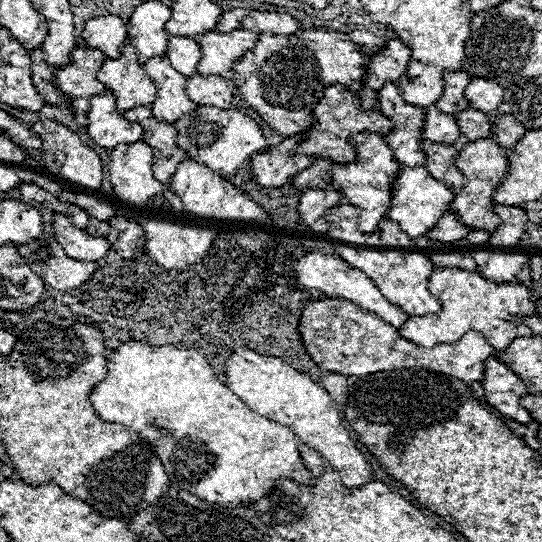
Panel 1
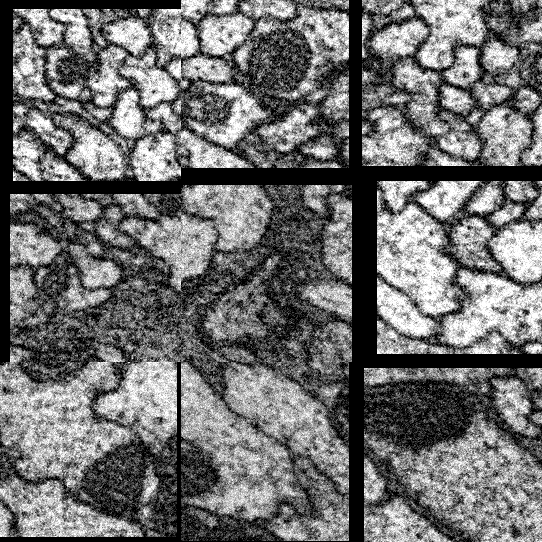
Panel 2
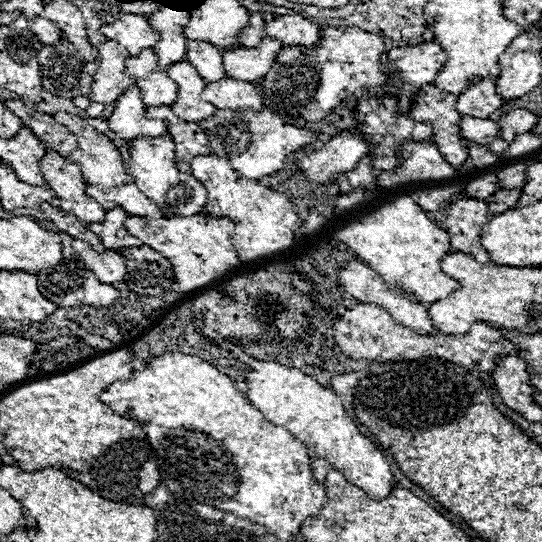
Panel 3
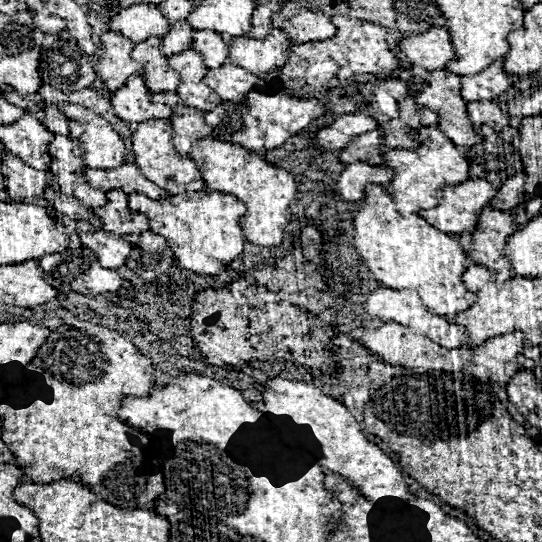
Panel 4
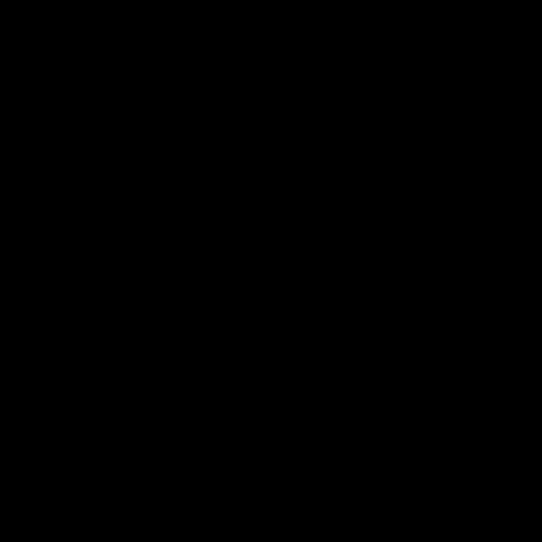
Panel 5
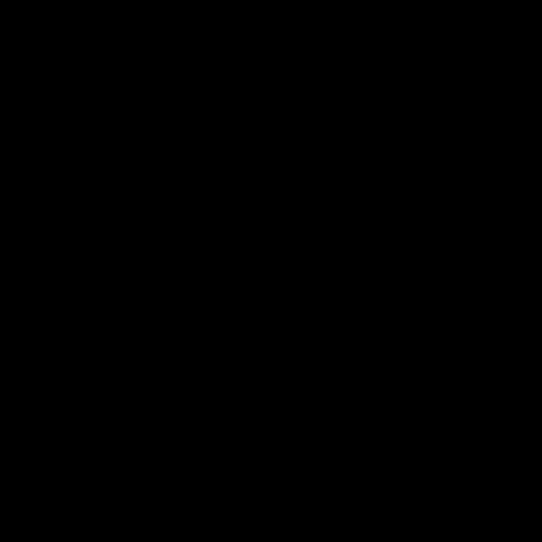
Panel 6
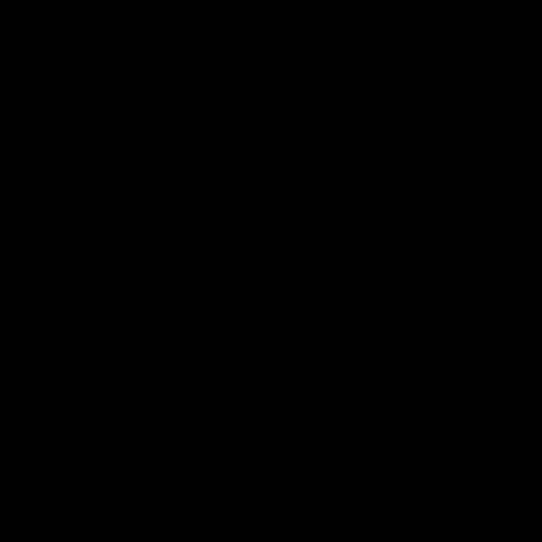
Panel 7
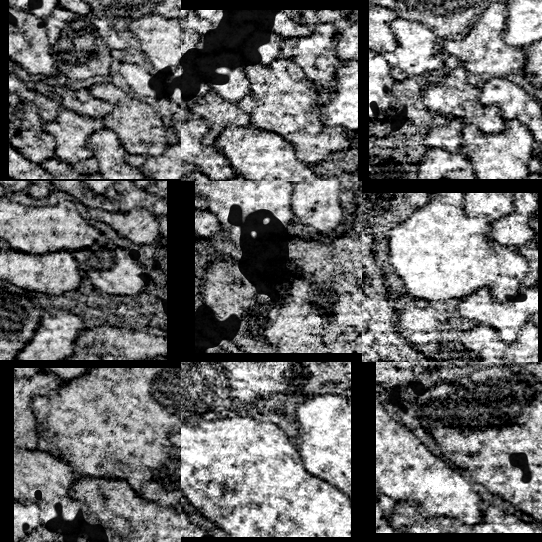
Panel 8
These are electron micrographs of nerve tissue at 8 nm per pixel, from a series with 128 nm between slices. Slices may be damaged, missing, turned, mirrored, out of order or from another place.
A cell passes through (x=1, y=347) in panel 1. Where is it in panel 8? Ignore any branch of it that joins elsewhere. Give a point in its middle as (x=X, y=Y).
(x=55, y=340)

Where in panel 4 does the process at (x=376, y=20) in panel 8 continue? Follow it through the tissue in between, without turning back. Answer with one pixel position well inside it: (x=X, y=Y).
(x=301, y=25)

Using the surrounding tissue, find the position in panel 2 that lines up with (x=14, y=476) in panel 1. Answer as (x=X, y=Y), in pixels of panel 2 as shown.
(x=9, y=476)

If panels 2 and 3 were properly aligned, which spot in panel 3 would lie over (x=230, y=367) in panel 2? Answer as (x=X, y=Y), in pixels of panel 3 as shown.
(x=238, y=357)

